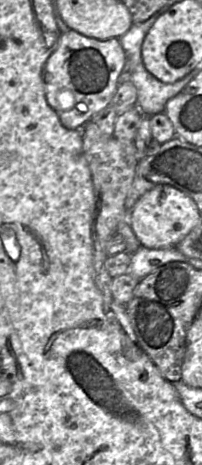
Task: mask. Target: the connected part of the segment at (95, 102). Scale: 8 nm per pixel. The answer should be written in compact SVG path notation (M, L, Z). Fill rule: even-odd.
M74 30L61 33L58 44L46 61L43 69L45 94L48 104L58 114L62 125L68 129L81 130L90 118L108 107L118 88L118 77L127 59L119 38L98 40Z

